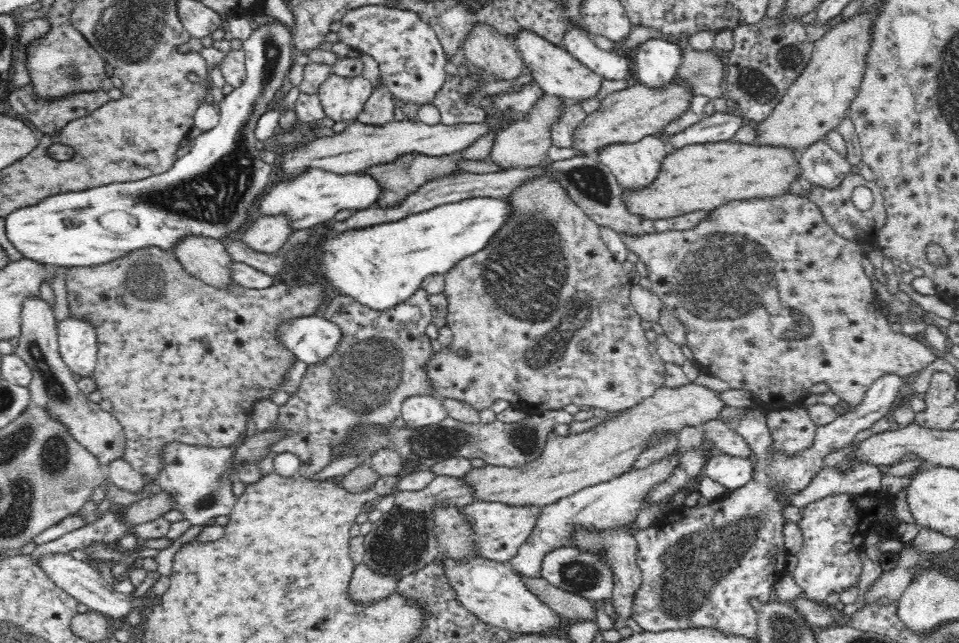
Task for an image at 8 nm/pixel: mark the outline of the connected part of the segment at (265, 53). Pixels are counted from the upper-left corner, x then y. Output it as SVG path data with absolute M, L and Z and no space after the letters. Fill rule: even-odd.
M277 20L274 24L261 26L259 29L252 31L250 38L248 38L248 40L246 40L243 44L243 51L245 52L245 67L247 68L247 75L243 84L238 88L235 88L232 94L228 94L224 98L224 102L216 105L218 106L220 112L219 124L211 130L204 131L201 136L194 139L192 141L190 152L188 152L186 156L178 158L178 160L176 160L176 164L174 164L174 168L168 170L168 172L160 174L160 176L150 176L150 178L134 182L126 181L125 183L112 183L102 185L101 187L86 189L85 191L57 194L44 199L42 202L39 202L34 206L12 211L5 218L6 236L12 243L12 246L14 246L16 250L22 252L26 258L35 260L40 264L48 264L55 268L96 267L125 257L126 255L133 254L134 251L151 249L152 247L158 247L158 249L162 249L162 251L170 251L170 253L174 253L173 250L175 247L178 246L182 240L190 238L190 236L204 236L205 238L218 240L222 243L223 240L226 240L226 238L230 237L231 234L236 234L240 229L245 230L244 226L253 222L253 220L250 219L249 214L250 210L252 210L252 206L254 206L254 202L256 202L256 200L260 200L261 196L268 192L266 191L266 186L270 184L272 166L270 164L266 164L266 162L262 162L260 152L258 148L256 148L256 142L258 139L255 136L255 132L258 121L272 108L270 107L270 104L275 102L278 92L280 92L280 89L287 80L288 71L292 66L292 60L290 59L290 40L293 40L292 34Z

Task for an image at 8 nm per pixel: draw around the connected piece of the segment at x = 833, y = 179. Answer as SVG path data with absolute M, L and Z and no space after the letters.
M818 141L800 152L804 178L813 186L834 189L851 172L851 165L825 141Z

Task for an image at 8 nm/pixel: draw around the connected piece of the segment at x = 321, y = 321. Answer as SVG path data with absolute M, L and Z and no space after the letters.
M320 314L297 318L289 323L284 323L279 328L279 338L297 356L298 361L307 365L317 365L334 356L340 348L342 329L332 320L326 320Z

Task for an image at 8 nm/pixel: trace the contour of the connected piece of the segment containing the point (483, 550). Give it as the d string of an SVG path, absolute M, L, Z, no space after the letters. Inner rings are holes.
M476 501L467 504L463 508L465 516L475 528L475 550L480 557L498 562L508 562L516 556L518 549L530 536L533 528L537 525L537 520L542 514L543 507L535 504L504 504L502 502Z

